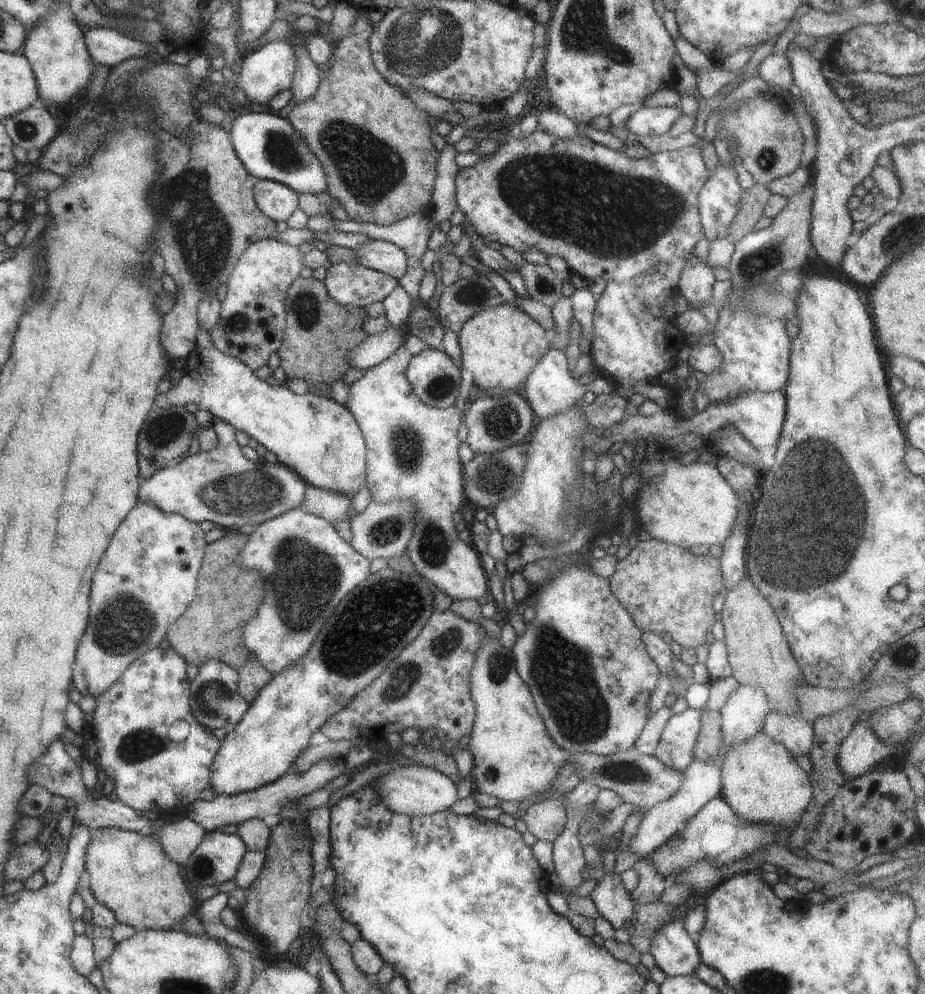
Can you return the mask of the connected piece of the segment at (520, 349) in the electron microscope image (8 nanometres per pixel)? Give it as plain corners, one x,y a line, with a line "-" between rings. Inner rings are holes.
505,303
477,312
456,334
461,350
461,369
470,372
473,384
482,389
519,390
537,360
550,349
541,326
519,308

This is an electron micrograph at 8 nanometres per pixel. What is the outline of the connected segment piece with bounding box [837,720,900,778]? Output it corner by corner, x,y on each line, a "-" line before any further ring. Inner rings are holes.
867,720
861,721
839,744
837,766
846,778
857,777
895,754
898,748
899,744
887,744
879,740
868,727

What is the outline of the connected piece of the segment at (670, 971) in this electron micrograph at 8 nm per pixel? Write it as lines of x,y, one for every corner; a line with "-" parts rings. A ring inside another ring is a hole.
673,914
655,930
649,942
655,967
667,976
692,974
700,964
696,942
685,932
683,919

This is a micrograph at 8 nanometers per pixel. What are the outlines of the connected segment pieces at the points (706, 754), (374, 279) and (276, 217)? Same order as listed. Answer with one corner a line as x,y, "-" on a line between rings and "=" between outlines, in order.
701,710
700,731
693,746
692,758
694,760
707,760
715,756
722,734
720,731
720,712
718,710
=
344,261
327,267
322,282
331,300
349,308
381,301
395,286
392,277
=
257,179
252,187
252,196
258,212
274,223
287,221
298,208
297,193
279,182

